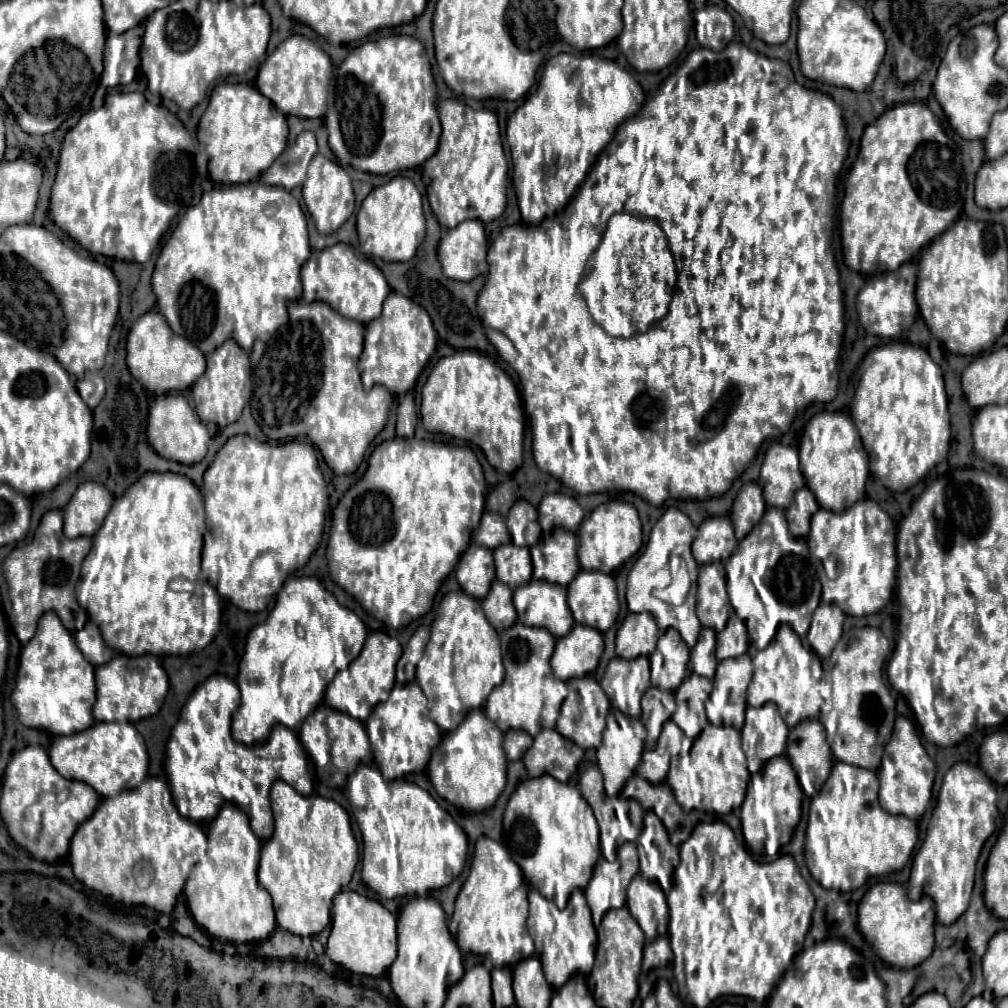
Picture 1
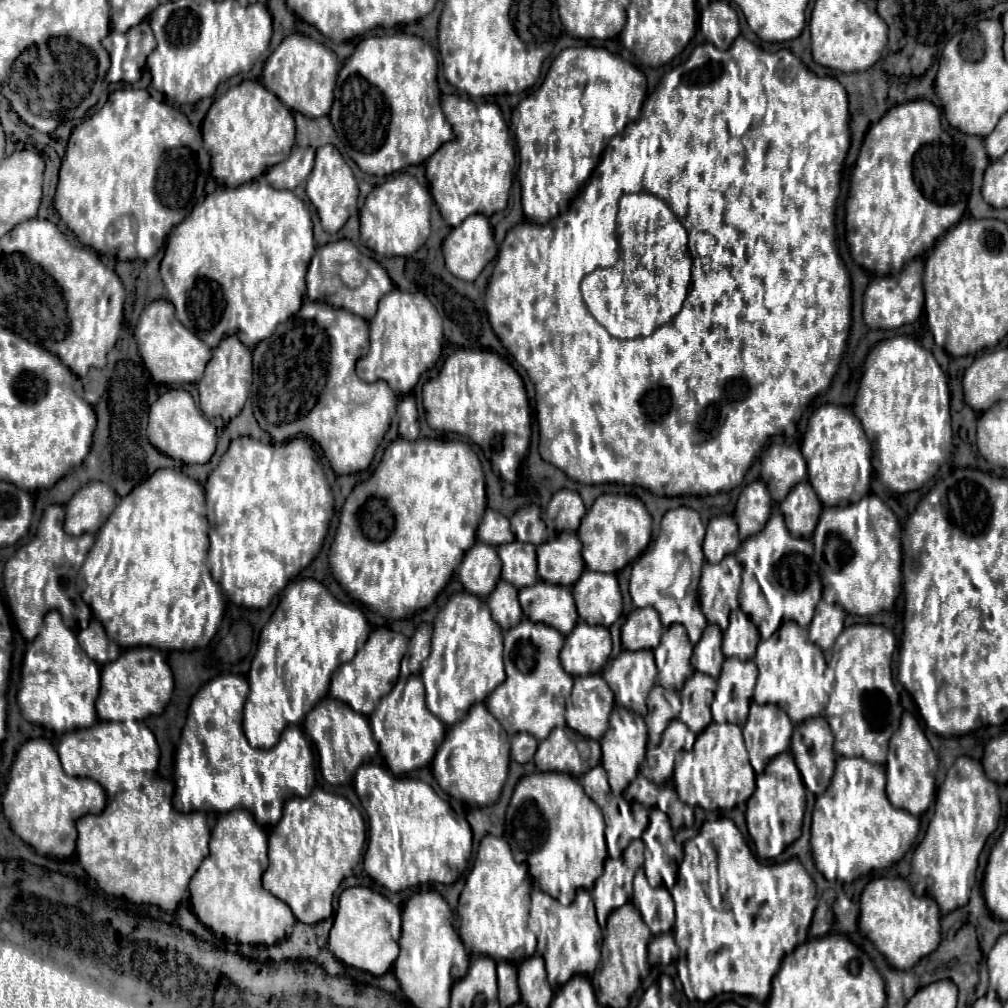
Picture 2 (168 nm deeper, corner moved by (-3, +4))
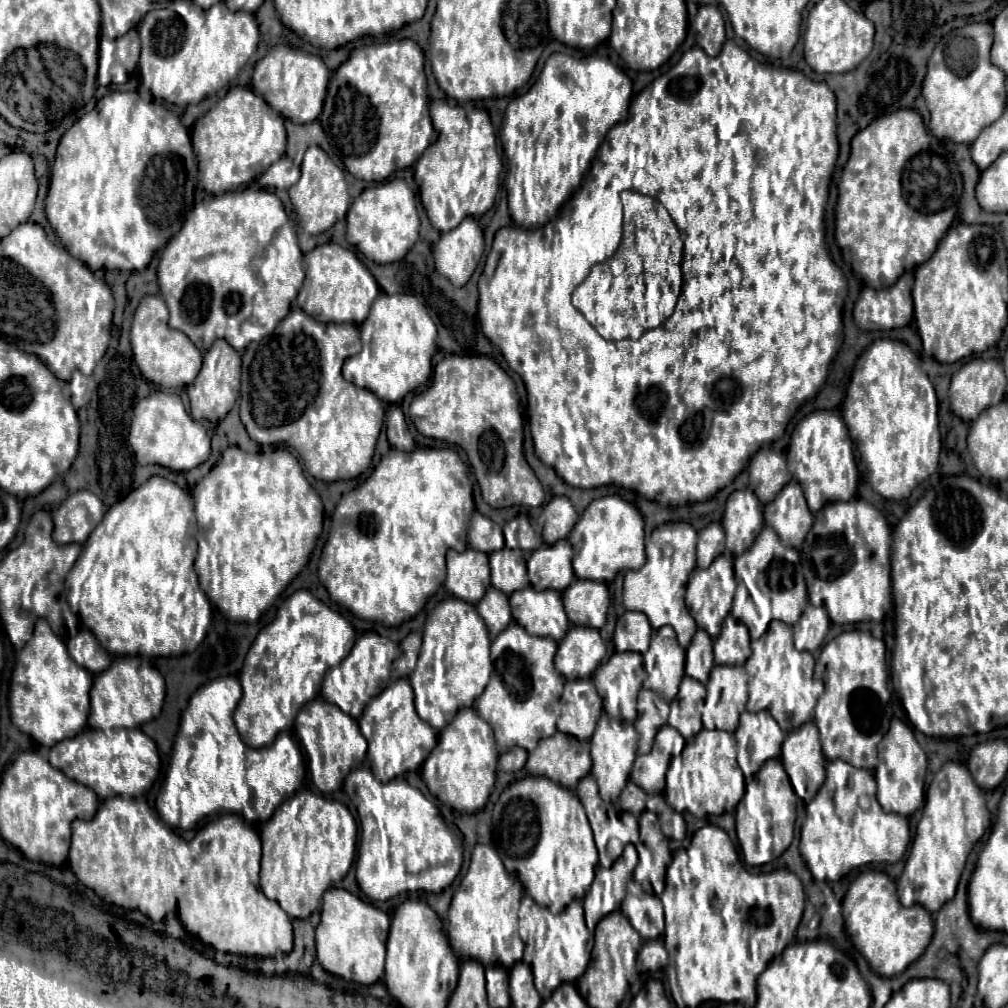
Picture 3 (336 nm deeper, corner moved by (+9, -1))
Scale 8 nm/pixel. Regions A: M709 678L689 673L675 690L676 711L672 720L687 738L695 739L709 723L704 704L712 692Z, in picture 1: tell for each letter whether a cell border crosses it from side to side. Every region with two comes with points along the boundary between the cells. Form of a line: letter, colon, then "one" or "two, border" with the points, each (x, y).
A: one

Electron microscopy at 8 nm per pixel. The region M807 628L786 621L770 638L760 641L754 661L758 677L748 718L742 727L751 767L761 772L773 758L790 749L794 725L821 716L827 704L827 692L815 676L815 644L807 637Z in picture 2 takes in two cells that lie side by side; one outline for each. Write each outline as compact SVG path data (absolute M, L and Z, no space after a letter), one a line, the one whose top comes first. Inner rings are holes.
M786 621L770 638L759 642L754 657L758 677L752 701L760 705L779 706L786 711L794 725L821 716L827 704L827 692L817 680L813 666L815 644L809 640L807 632L807 628L799 626L797 622Z
M751 701L747 721L742 728L751 767L756 772L761 772L768 762L778 757L778 754L790 749L791 737L794 734L794 724L791 723L786 711L779 706L771 704L760 705L755 701Z

